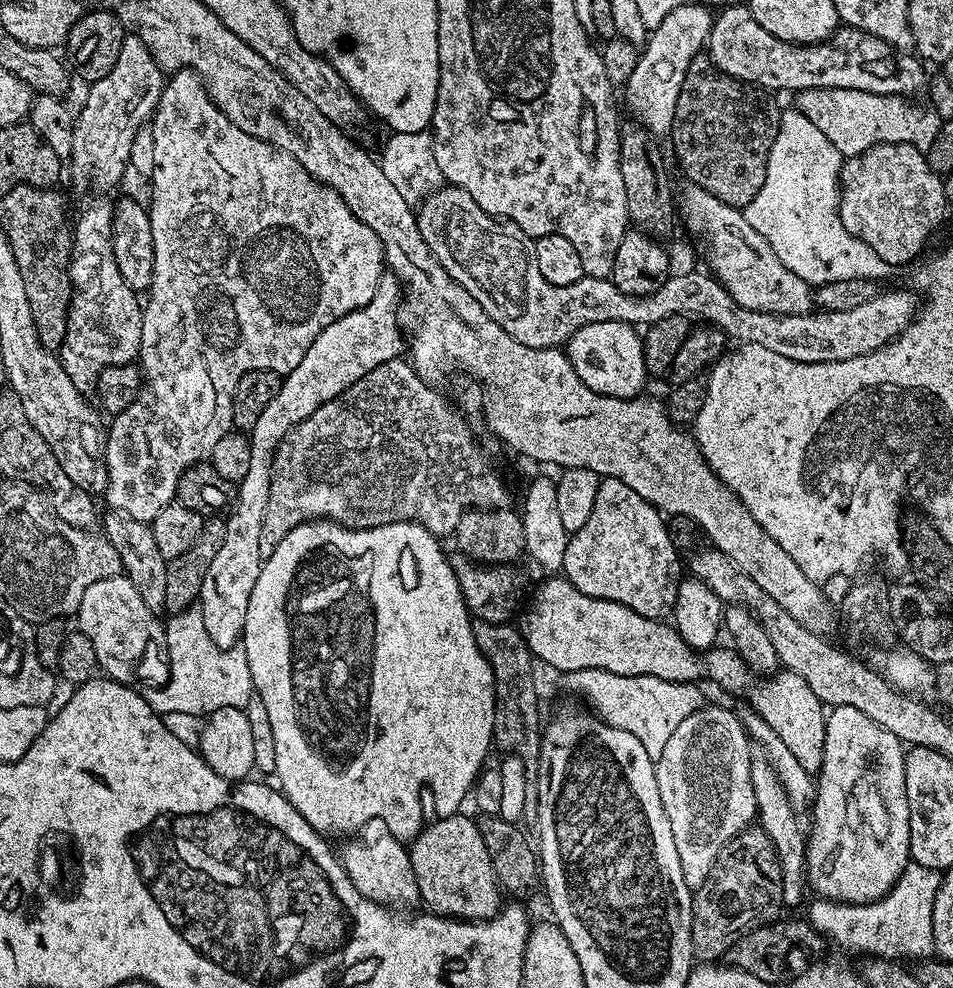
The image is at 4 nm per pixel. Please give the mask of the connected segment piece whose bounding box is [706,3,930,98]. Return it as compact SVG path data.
M747 3L732 4L713 19L706 55L717 72L765 90L785 88L789 94L805 88L841 88L912 98L930 84L930 77L924 73L925 65L915 55L892 48L882 38L874 38L874 34L840 26L826 42L804 42L797 46L770 34L770 30L762 30Z

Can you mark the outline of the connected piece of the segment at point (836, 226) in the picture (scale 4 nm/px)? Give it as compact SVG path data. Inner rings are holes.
M788 106L781 111L780 129L766 166L766 182L762 190L754 194L754 202L742 211L746 222L750 222L750 226L770 242L774 254L782 258L782 266L794 270L809 286L852 278L880 282L890 272L885 260L842 226L836 147L795 107Z

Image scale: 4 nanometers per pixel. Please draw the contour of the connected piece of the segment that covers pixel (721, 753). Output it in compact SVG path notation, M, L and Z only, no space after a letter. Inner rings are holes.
M709 703L707 706L699 708L694 714L690 714L690 718L685 718L679 724L678 730L674 730L670 734L670 739L662 750L662 758L658 758L654 762L656 765L658 794L662 794L662 806L666 810L666 818L670 818L670 831L674 834L674 846L678 846L678 862L682 862L682 878L686 882L686 886L693 890L700 888L702 882L706 882L706 878L714 866L714 858L718 858L722 846L726 846L726 842L730 842L739 832L749 827L757 819L754 782L752 781L753 741L750 739L747 730L745 730L744 724L737 718L735 711L731 707L729 709L719 708L718 705L711 704Z

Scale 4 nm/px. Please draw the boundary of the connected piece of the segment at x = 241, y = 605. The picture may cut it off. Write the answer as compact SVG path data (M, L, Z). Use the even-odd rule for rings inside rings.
M391 272L384 273L366 306L336 319L314 338L301 362L283 377L278 394L251 428L248 436L251 442L250 467L246 470L246 477L237 485L235 501L224 520L222 546L218 554L214 554L214 562L210 562L210 570L206 570L198 601L206 632L219 648L237 647L244 634L246 606L250 606L250 594L254 582L258 582L262 563L258 538L262 538L262 518L266 516L277 445L326 402L344 393L375 367L395 360L403 353L401 338L404 336L398 311L401 294L402 286L396 276Z

